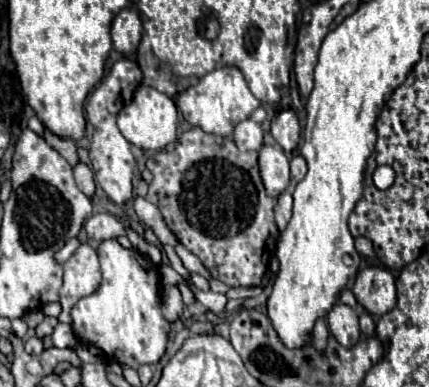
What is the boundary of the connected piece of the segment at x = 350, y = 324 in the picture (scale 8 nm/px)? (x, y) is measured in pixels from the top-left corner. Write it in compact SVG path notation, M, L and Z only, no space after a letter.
M333 304L333 308L327 314L327 326L329 332L337 338L339 344L345 348L351 348L359 340L359 316L355 310L347 304Z

